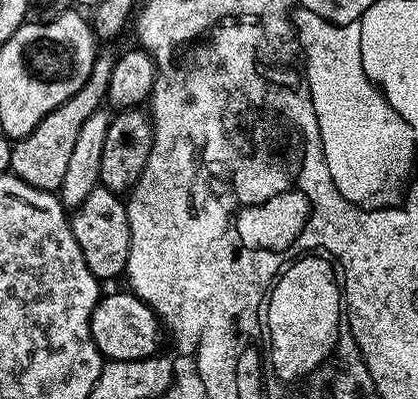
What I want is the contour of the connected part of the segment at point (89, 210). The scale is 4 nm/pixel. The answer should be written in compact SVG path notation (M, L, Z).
M101 187L94 189L84 203L80 203L72 213L72 224L76 243L80 243L80 251L84 251L84 263L88 263L88 269L92 275L98 277L99 282L106 283L113 277L122 277L128 263L128 251L130 250L130 228L128 227L128 215L126 214L126 201L111 189Z

